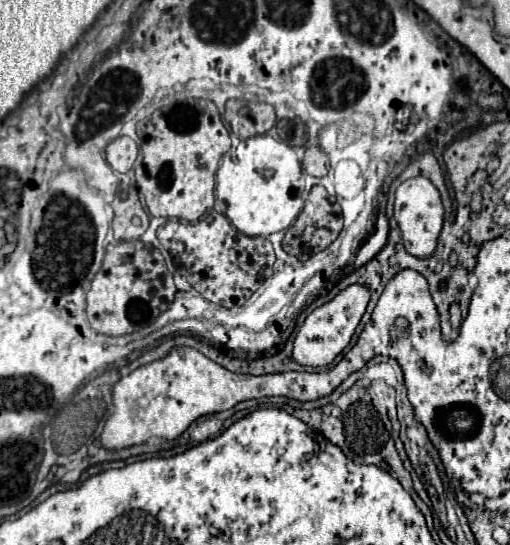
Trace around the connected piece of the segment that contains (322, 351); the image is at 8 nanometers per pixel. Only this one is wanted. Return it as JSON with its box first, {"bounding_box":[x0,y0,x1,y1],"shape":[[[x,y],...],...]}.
{"bounding_box":[293,284,369,368],"shape":[[[351,284],[345,290],[341,290],[333,300],[327,304],[315,308],[305,324],[301,326],[297,338],[295,338],[295,348],[293,348],[293,358],[303,366],[313,368],[323,367],[331,364],[337,354],[343,352],[343,348],[351,342],[351,336],[355,334],[355,328],[367,308],[369,302],[369,290],[365,284]]]}

